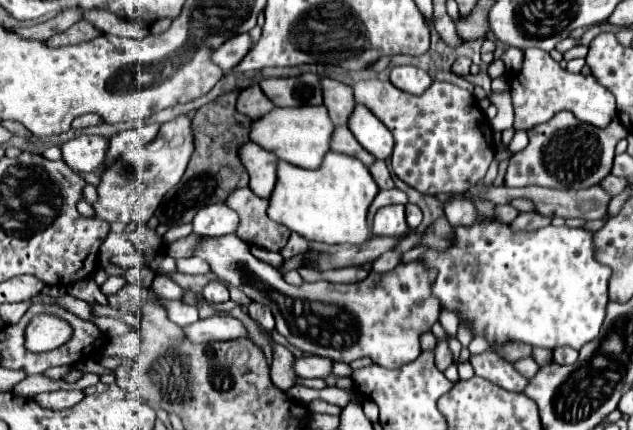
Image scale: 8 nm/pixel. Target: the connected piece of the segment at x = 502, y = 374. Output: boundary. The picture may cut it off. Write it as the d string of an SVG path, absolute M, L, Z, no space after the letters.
M490 349L482 355L470 357L470 363L474 363L474 371L478 377L492 381L498 387L504 387L506 391L522 393L528 385L528 379L524 375L520 375L512 363L508 363L506 359L502 359L500 355L496 355Z

